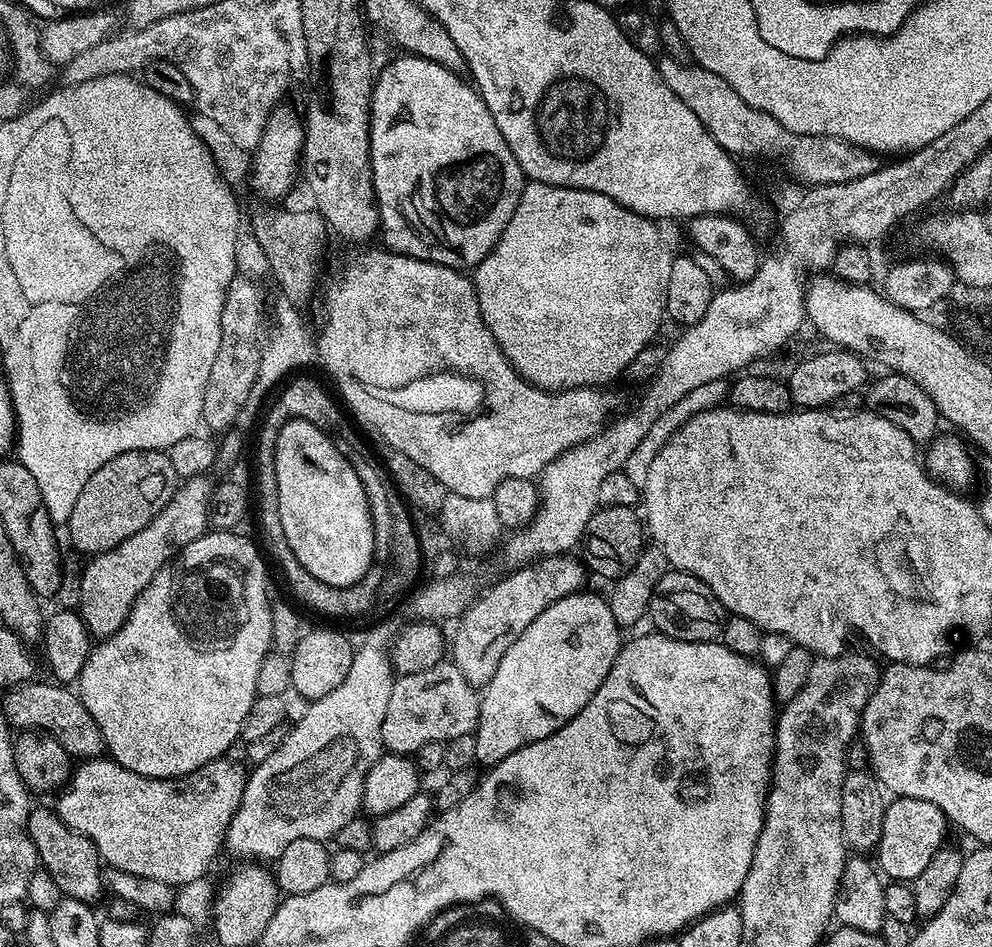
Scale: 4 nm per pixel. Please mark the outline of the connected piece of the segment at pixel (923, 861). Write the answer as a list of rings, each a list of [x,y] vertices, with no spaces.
[[[901,796],[893,799],[882,822],[882,838],[878,849],[879,871],[892,882],[911,882],[918,878],[918,874],[926,870],[930,858],[934,858],[939,848],[945,847],[944,831],[947,828],[950,828],[949,821],[938,806],[918,798]]]

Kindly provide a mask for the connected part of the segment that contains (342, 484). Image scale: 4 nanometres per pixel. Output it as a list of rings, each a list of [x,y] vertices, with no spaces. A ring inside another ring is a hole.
[[[292,420],[282,426],[276,439],[276,468],[278,513],[294,558],[318,582],[326,582],[326,586],[350,587],[359,582],[373,567],[372,556],[377,555],[377,550],[370,506],[352,462],[337,450],[327,431],[308,421]]]

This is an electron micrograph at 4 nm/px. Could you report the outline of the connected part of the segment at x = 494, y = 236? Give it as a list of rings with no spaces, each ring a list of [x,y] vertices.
[[[400,54],[397,60],[390,61],[381,72],[379,69],[372,85],[370,158],[372,159],[372,189],[380,211],[379,231],[382,236],[384,232],[383,243],[401,256],[412,256],[415,260],[434,262],[457,270],[472,270],[484,261],[486,254],[490,254],[502,230],[506,230],[506,222],[510,222],[510,214],[514,214],[514,206],[518,206],[518,198],[522,198],[526,177],[518,166],[510,146],[506,146],[506,138],[502,138],[502,130],[498,130],[498,122],[494,122],[494,114],[490,114],[486,102],[475,87],[466,80],[464,84],[463,79],[465,80],[465,77],[461,73],[451,72],[446,66],[427,60],[425,56],[419,54]]]

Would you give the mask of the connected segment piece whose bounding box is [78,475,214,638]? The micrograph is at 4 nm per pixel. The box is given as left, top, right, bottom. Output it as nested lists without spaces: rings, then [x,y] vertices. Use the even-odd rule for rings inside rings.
[[[202,475],[183,481],[170,502],[166,502],[164,509],[150,523],[142,526],[138,534],[130,534],[126,542],[118,542],[118,546],[100,552],[83,565],[82,602],[78,611],[89,636],[103,638],[114,635],[126,622],[142,590],[150,586],[154,574],[165,568],[183,548],[190,546],[190,542],[209,531],[208,507],[214,484],[208,479],[207,475]]]

